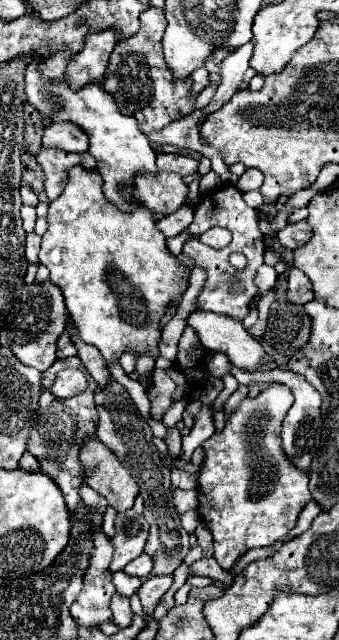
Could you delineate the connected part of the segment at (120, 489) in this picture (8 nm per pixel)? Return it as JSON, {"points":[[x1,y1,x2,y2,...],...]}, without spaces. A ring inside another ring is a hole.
{"points":[[89,440,81,448,81,462,87,470,85,484,105,496,111,508,117,512,133,508,137,484,109,448,105,448,99,440]]}

